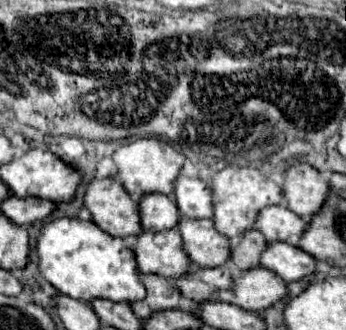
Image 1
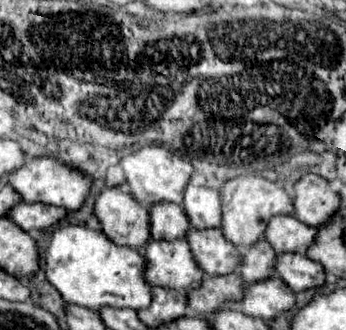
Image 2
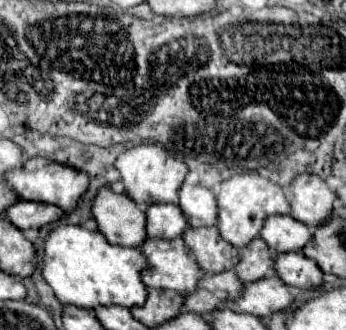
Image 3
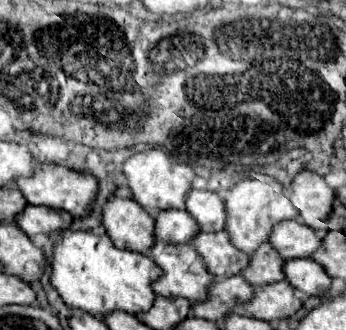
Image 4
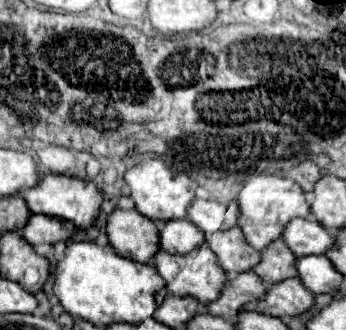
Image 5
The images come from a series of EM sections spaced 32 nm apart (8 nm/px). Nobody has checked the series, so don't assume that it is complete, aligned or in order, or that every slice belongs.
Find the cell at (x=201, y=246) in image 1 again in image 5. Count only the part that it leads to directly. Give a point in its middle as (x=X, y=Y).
(x=235, y=255)

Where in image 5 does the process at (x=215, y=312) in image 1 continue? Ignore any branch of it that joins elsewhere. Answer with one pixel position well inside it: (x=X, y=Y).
(x=254, y=328)

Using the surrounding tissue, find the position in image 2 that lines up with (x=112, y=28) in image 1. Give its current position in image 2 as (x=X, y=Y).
(x=104, y=30)

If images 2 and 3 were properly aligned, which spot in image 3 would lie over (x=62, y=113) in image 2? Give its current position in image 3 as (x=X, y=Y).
(x=54, y=111)

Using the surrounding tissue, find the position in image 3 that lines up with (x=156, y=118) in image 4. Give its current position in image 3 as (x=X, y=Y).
(x=151, y=114)

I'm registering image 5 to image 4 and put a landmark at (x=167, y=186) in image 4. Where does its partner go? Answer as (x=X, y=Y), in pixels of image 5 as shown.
(x=166, y=194)

